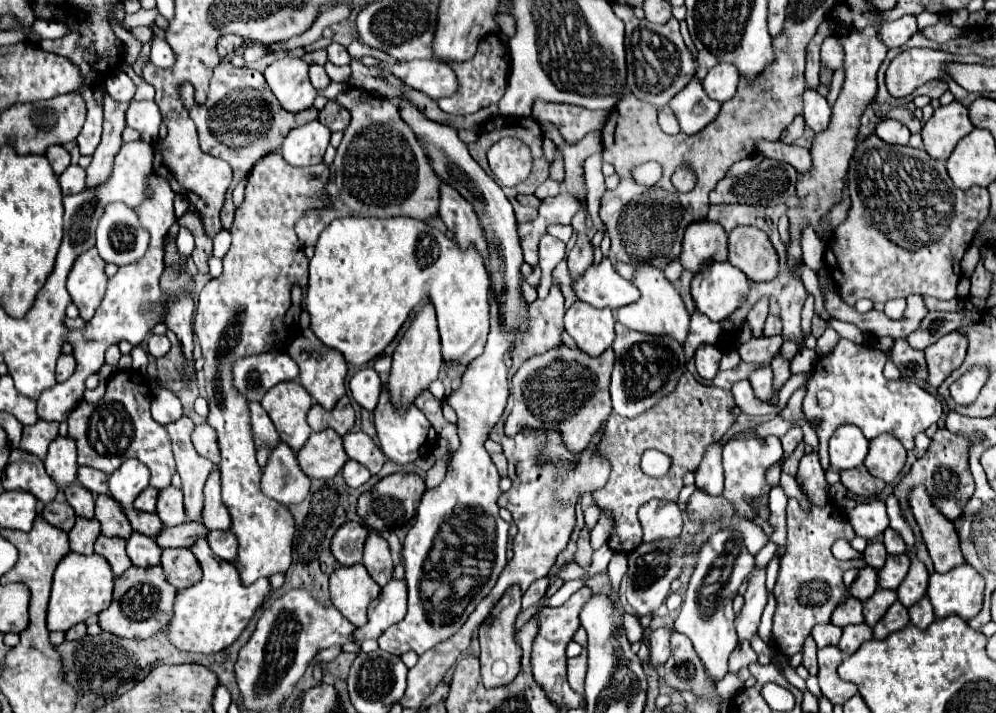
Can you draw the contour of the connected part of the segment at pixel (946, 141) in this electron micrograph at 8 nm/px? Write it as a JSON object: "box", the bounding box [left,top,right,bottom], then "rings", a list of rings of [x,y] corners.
{"box":[921,101,975,161],"rings":[[[953,101],[947,107],[939,107],[921,131],[925,151],[933,159],[947,161],[959,139],[963,139],[973,129],[975,127],[969,121],[969,111],[965,105]]]}

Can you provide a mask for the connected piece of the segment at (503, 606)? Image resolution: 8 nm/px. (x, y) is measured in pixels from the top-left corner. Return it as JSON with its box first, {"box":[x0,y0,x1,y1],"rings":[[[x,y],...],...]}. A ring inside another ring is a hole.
{"box":[479,587,521,689],"rings":[[[511,587],[503,599],[493,607],[491,617],[479,627],[479,641],[481,641],[481,677],[485,689],[509,685],[521,671],[521,645],[517,643],[517,629],[515,621],[521,613],[521,591],[519,587]]]}

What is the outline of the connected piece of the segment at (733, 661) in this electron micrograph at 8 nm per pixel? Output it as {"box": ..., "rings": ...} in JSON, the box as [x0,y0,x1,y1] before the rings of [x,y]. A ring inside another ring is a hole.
{"box":[729,641,757,673],"rings":[[[741,641],[733,651],[733,655],[729,657],[729,673],[739,673],[743,667],[749,667],[755,661],[757,661],[757,655],[751,649],[751,645],[747,641]]]}

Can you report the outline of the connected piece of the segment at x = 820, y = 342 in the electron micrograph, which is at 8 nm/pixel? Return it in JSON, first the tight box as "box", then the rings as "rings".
{"box":[817,327,839,355],"rings":[[[827,327],[825,329],[825,333],[817,339],[817,355],[829,355],[829,353],[833,353],[833,347],[839,343],[839,335],[837,335],[837,331],[835,329],[831,329],[831,327]]]}

